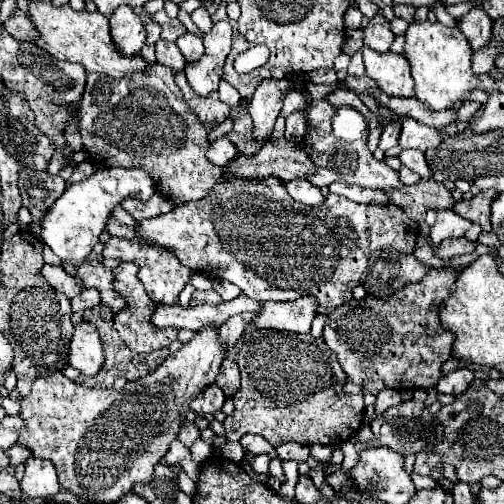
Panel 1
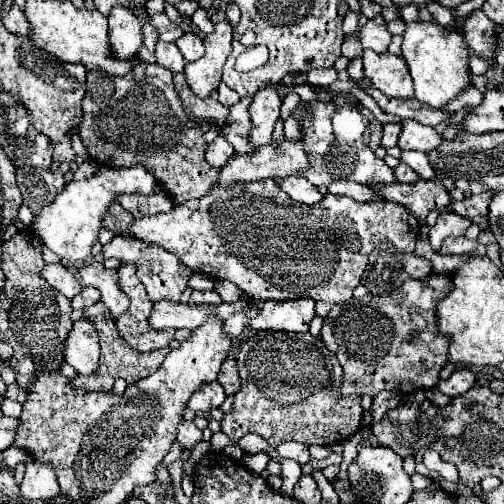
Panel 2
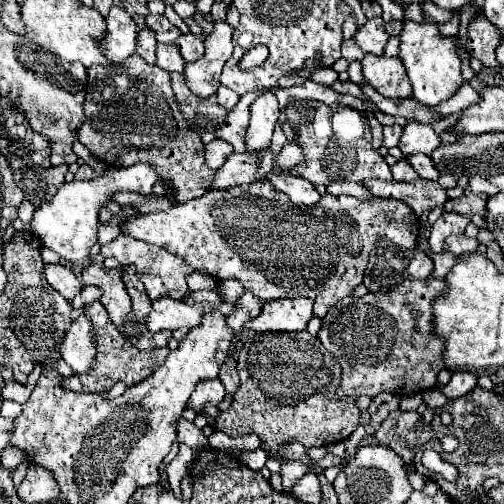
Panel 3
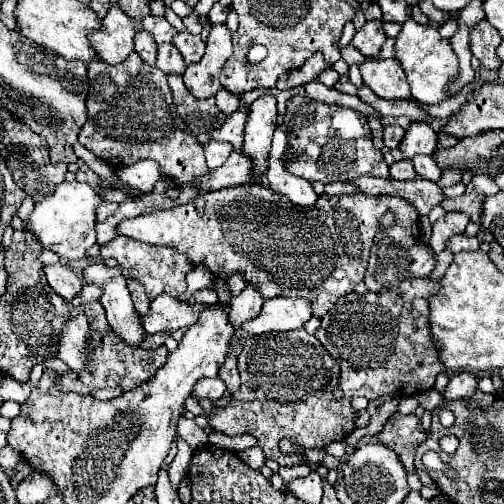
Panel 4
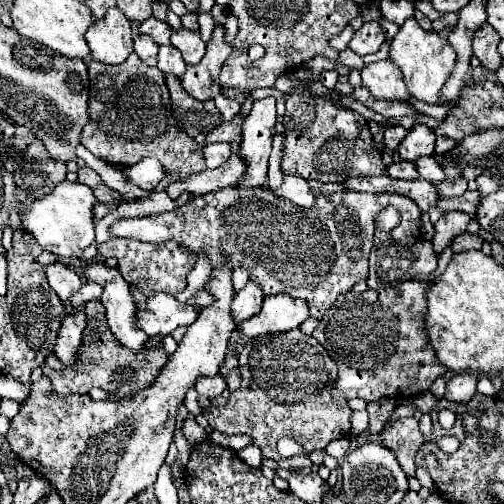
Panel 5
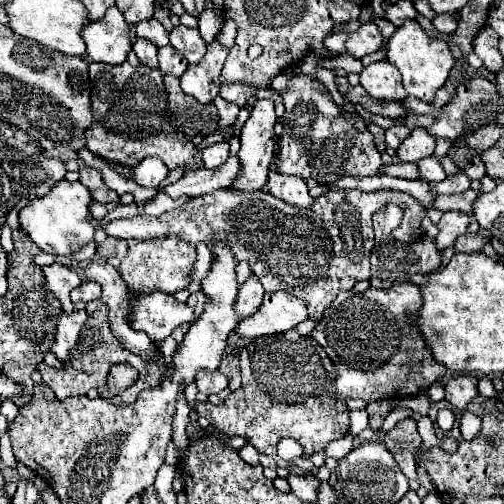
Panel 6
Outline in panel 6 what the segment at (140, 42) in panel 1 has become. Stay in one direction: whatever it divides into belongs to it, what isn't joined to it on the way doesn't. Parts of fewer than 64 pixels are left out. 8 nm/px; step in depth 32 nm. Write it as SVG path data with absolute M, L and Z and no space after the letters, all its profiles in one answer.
M108 8L102 20L90 22L82 38L86 42L86 60L102 64L122 64L132 50L130 26L118 8Z

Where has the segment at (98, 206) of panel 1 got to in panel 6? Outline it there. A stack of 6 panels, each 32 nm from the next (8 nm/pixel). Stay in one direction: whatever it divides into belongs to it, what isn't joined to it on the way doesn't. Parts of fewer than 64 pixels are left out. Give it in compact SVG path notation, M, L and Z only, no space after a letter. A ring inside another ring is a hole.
M144 158L136 168L132 168L132 180L144 188L158 186L168 174L168 168L158 158ZM58 182L50 194L42 198L34 198L30 206L20 210L20 228L32 238L32 242L50 254L72 256L84 244L94 240L94 228L90 224L90 204L94 202L88 188L80 182Z

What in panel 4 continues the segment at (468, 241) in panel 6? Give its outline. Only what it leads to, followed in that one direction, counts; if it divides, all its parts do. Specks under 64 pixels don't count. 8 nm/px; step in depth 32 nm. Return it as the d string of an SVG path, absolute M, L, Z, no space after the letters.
M466 234L452 236L452 238L448 240L448 244L446 244L446 248L448 248L452 254L458 254L458 252L462 252L462 250L478 250L478 246L480 246L478 238L470 238L470 236L466 236Z

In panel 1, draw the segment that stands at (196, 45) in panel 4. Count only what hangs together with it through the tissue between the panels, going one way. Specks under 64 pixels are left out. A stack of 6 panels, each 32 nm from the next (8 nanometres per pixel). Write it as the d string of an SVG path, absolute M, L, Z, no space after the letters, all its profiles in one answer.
M186 32L184 36L180 36L176 40L176 46L180 48L180 52L184 54L184 58L188 62L194 62L194 60L200 60L200 56L204 54L204 46L202 46L202 40L190 32Z

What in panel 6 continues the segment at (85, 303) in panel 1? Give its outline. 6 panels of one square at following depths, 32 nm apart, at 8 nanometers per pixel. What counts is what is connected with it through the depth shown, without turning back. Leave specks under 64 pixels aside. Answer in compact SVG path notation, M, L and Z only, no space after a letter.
M86 280L86 282L82 282L80 288L76 288L76 290L72 292L72 302L74 302L74 304L76 304L76 302L90 302L90 300L100 298L100 294L102 294L100 284Z

